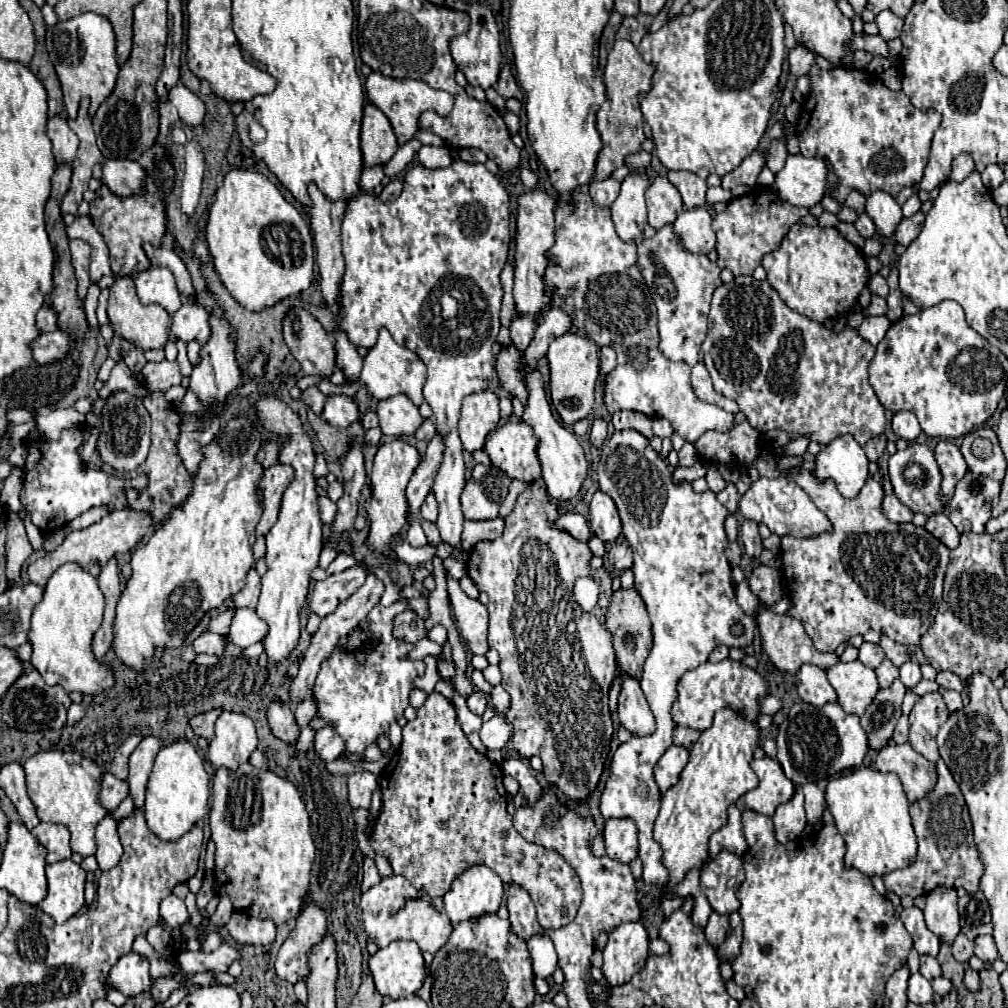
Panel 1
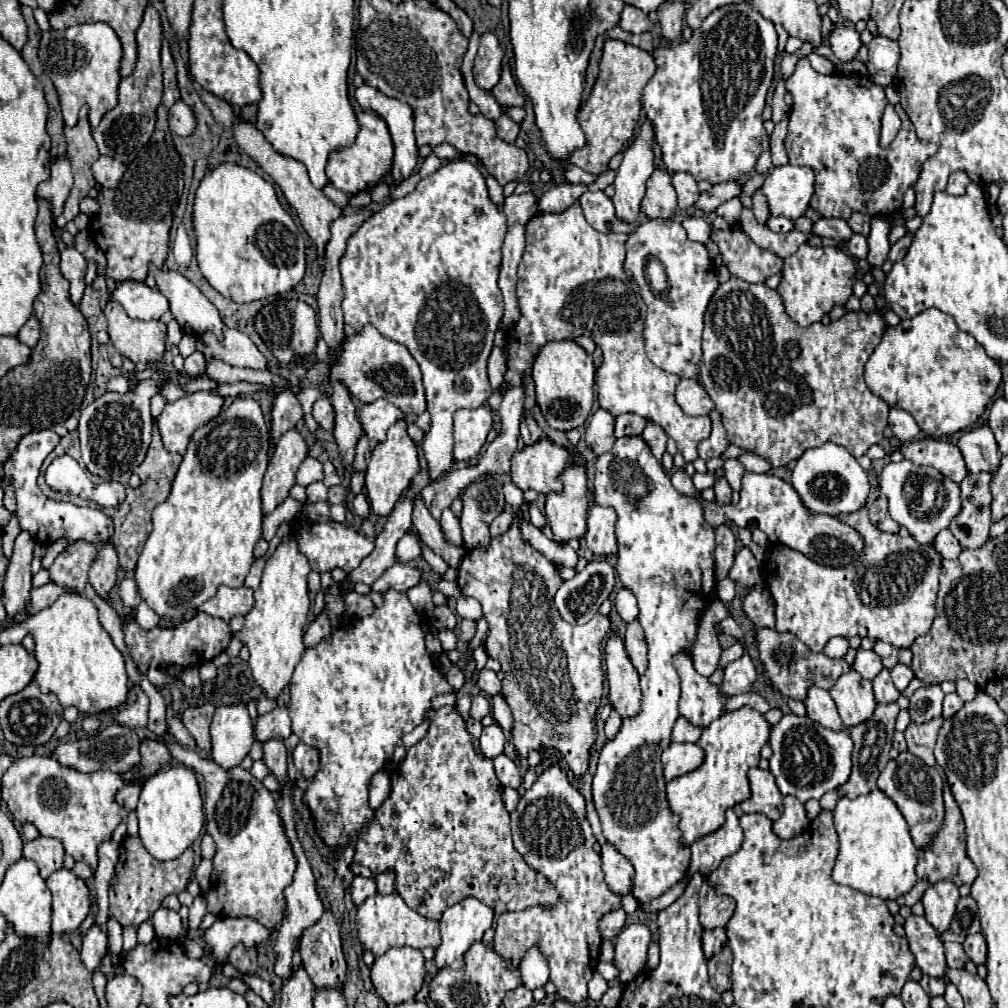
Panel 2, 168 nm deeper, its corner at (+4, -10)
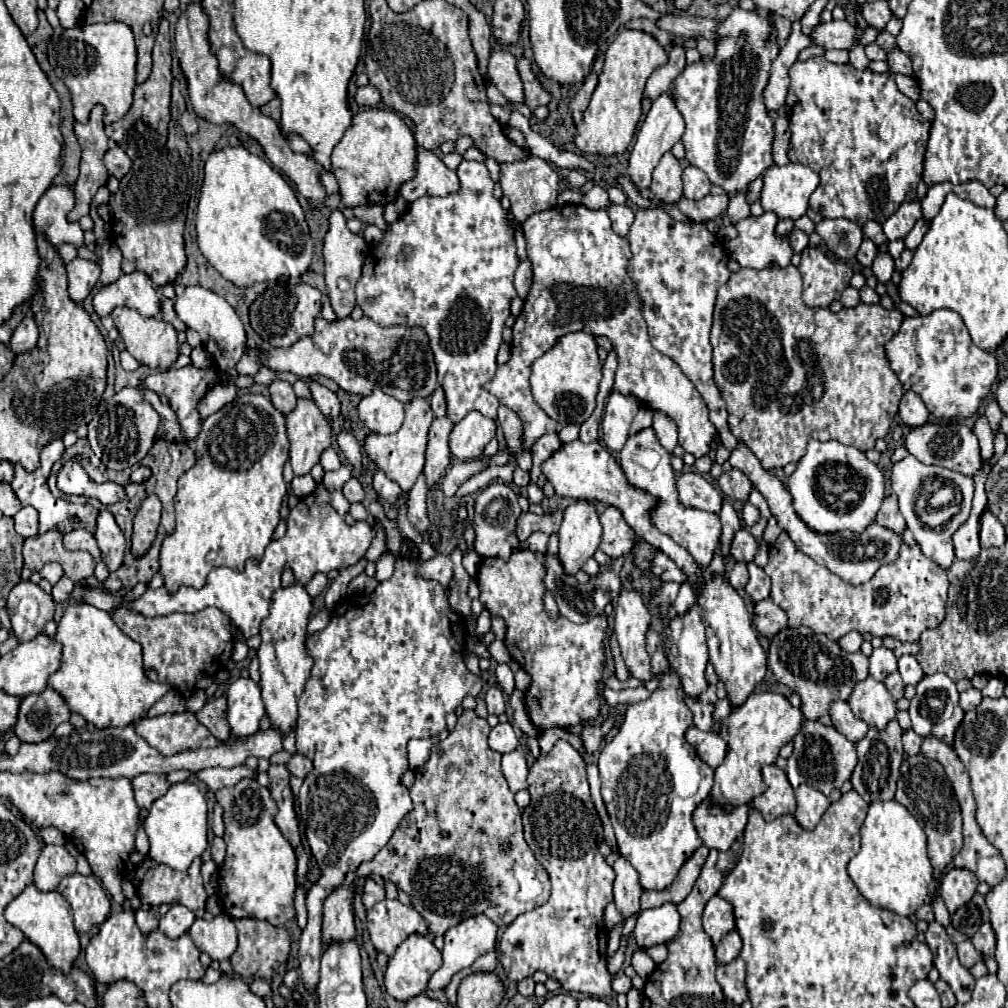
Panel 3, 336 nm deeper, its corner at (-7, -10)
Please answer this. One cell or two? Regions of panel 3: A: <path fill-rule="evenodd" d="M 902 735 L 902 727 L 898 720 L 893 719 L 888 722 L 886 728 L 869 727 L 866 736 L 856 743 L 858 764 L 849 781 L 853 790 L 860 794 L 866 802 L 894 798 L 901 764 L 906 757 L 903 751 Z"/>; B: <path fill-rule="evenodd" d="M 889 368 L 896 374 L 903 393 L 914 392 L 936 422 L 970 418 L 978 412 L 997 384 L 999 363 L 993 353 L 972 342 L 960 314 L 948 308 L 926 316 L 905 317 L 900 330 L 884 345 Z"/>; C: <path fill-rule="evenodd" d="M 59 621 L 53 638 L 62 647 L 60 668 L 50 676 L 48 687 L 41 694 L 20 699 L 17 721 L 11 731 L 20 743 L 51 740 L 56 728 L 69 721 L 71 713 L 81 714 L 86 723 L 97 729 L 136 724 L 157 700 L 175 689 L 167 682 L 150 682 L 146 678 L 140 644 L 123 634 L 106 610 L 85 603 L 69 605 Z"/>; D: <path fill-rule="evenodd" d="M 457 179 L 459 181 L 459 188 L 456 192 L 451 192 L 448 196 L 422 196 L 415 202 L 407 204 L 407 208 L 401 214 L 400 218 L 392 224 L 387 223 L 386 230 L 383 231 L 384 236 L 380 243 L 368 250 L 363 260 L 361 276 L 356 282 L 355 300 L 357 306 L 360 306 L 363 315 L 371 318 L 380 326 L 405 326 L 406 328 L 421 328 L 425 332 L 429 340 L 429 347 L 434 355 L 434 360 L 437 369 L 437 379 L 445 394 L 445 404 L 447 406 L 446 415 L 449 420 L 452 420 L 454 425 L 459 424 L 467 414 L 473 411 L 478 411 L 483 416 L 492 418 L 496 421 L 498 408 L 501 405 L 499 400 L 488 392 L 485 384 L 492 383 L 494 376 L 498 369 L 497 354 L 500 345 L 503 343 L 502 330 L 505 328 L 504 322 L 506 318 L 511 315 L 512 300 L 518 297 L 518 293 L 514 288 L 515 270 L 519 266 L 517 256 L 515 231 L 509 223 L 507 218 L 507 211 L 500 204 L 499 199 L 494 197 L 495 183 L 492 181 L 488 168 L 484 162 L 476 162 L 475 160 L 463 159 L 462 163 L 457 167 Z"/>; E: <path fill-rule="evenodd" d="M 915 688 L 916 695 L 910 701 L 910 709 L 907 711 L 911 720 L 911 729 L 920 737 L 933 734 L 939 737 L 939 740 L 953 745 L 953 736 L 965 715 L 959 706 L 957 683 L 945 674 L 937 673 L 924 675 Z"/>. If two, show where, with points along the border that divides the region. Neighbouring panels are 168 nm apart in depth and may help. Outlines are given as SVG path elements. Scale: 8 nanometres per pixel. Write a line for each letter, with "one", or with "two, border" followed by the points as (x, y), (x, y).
A: one
B: one
C: two, border (48, 686), (62, 696), (71, 712)
D: one
E: one

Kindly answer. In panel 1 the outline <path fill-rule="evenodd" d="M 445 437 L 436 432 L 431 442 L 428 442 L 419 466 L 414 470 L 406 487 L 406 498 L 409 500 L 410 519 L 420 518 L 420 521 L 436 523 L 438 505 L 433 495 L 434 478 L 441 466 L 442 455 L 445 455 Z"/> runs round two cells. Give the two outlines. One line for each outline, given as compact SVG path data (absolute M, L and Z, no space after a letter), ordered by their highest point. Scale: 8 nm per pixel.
M436 432L431 442L428 442L419 466L414 470L413 477L409 479L406 487L406 498L409 500L410 519L418 517L420 508L428 494L433 489L434 478L438 467L441 466L442 455L445 455L445 437Z
M431 491L420 508L418 518L420 518L420 521L436 523L437 517L438 517L438 505L436 498L433 495L433 492Z

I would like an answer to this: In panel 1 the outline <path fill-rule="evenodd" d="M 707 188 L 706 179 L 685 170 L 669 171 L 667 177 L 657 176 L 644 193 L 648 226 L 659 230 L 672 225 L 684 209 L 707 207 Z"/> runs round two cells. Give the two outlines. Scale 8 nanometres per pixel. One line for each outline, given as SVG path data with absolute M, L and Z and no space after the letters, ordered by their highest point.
M672 170L667 174L669 182L677 188L684 205L684 209L707 207L706 193L708 184L706 179L685 170Z
M657 176L648 184L644 198L648 211L648 226L655 230L672 225L684 211L681 194L664 176Z

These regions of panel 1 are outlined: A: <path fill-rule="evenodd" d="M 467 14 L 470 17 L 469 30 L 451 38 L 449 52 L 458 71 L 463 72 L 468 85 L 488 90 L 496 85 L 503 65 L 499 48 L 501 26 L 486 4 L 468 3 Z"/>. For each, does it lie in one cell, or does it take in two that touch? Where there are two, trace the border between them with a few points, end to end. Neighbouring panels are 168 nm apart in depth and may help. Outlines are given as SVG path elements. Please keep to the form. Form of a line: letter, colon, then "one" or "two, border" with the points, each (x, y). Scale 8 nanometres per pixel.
A: one

